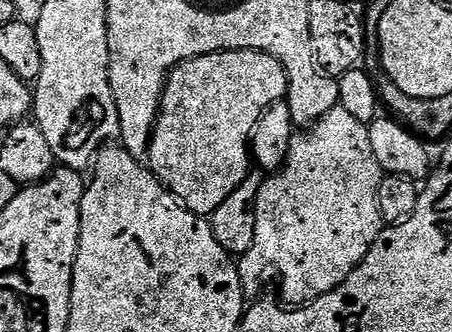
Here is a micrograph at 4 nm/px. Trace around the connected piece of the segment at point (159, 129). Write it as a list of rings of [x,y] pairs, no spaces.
[[[217,50],[214,54],[204,54],[198,58],[189,58],[181,62],[169,74],[169,79],[165,81],[165,91],[161,97],[161,110],[157,113],[157,122],[153,125],[153,134],[149,138],[149,153],[147,155],[147,165],[153,171],[162,184],[166,186],[171,193],[185,205],[188,210],[202,216],[211,216],[223,200],[243,183],[251,169],[250,138],[253,129],[260,122],[260,118],[268,112],[268,109],[276,102],[282,101],[289,93],[289,77],[279,60],[262,50]]]

